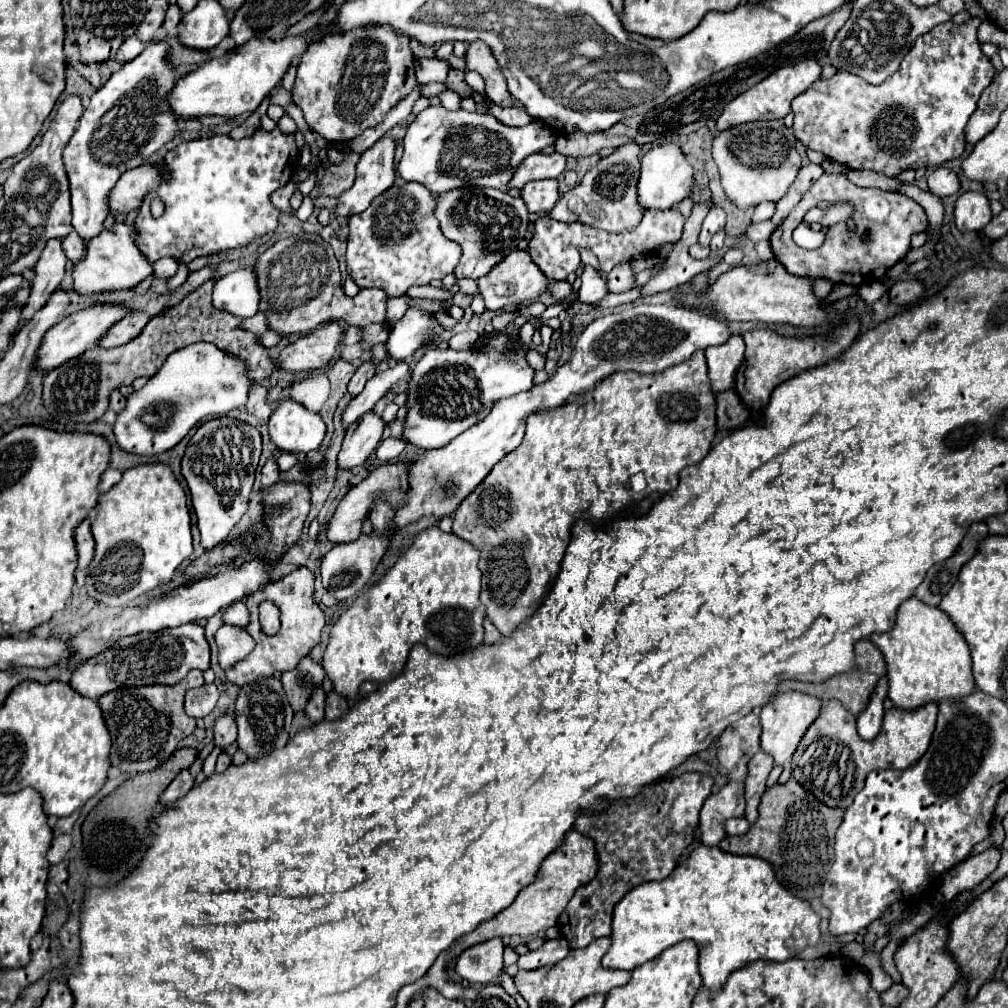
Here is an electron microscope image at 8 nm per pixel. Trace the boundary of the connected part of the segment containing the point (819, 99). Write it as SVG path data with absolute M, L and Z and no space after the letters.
M972 17L964 25L954 25L948 21L934 27L926 35L920 35L914 47L902 59L900 69L880 85L866 83L862 77L850 75L846 71L838 71L830 79L818 79L792 101L792 129L796 139L802 141L808 149L820 151L828 159L838 161L848 169L874 169L886 175L898 175L898 171L906 167L938 167L944 161L960 157L966 147L964 127L970 115L976 111L976 103L982 91L994 77L994 67L990 59L980 51L980 43L976 39L978 25L978 17Z

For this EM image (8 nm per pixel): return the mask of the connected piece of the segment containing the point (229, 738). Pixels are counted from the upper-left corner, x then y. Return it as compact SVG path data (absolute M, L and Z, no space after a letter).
M224 715L214 723L214 745L226 751L236 741L236 723L232 715Z

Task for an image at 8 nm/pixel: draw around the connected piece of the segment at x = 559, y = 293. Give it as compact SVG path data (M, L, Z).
M556 281L556 283L550 285L550 293L552 293L552 299L566 301L572 293L572 285L568 281Z

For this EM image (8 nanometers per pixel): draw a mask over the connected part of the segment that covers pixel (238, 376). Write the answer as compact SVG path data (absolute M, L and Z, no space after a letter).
M192 343L190 347L170 353L164 365L160 367L160 371L140 391L134 391L128 397L126 409L116 417L116 423L114 423L116 441L128 453L146 455L146 457L160 455L172 449L176 443L180 443L186 437L186 433L194 425L198 425L204 417L220 417L230 413L232 409L246 405L252 383L254 379L248 377L248 367L242 359L214 347L212 343Z

